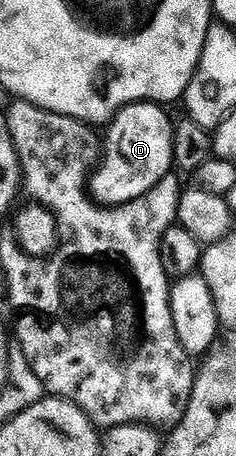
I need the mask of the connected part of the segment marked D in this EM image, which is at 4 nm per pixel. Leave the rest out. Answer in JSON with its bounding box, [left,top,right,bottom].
[89,103,175,205]

